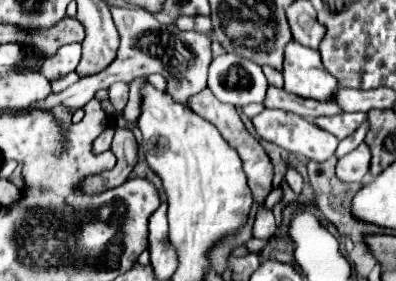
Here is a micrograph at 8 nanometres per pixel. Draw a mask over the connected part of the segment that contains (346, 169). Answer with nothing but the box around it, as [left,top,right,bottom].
[336,143,370,183]

